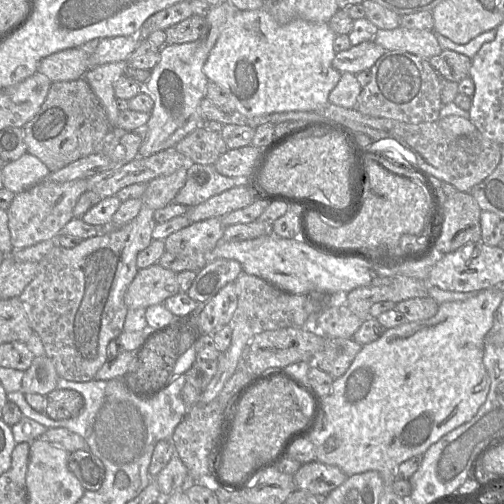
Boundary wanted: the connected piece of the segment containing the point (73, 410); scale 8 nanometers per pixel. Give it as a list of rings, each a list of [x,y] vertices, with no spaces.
[[[55,389],[46,396],[44,413],[53,420],[67,420],[77,417],[84,408],[82,395],[71,389]]]

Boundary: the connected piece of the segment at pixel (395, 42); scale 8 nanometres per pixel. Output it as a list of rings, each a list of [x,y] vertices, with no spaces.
[[[401,26],[392,30],[379,29],[373,40],[387,51],[404,51],[428,60],[443,51],[434,30]]]

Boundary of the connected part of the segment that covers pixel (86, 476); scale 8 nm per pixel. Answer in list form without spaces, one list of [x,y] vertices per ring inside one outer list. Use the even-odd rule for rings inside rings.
[[[90,451],[69,453],[68,468],[76,476],[85,491],[97,491],[105,479],[105,467]]]

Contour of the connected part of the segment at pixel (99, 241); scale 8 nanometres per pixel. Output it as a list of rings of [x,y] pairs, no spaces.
[[[143,204],[139,214],[119,228],[100,229],[97,236],[83,240],[78,246],[66,249],[56,245],[39,263],[35,278],[19,296],[33,331],[41,339],[59,377],[73,382],[93,380],[107,360],[107,347],[111,340],[124,331],[128,312],[126,291],[138,272],[137,256],[153,240],[156,225],[155,211]]]

